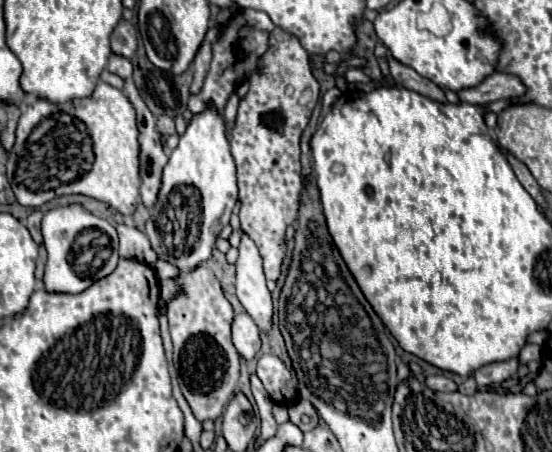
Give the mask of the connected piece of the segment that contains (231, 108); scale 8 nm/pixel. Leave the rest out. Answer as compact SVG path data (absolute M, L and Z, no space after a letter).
M234 91L234 93L230 95L230 101L228 101L226 107L224 107L224 119L226 119L226 123L228 123L228 129L232 129L232 125L234 125L236 109L238 109L238 101L240 101L240 97L238 97L238 93Z

